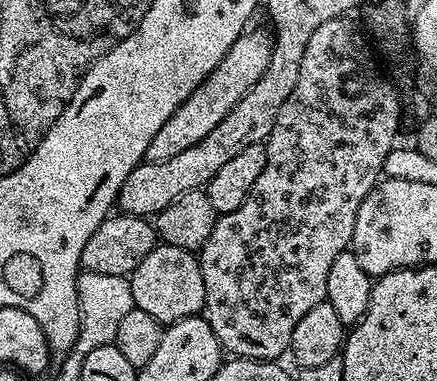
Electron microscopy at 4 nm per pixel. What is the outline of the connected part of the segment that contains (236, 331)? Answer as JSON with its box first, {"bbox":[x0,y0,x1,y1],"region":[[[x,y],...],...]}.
{"bbox":[198,16,403,362],"region":[[[337,16],[332,18],[332,22],[320,22],[320,26],[312,33],[312,38],[308,38],[308,46],[304,46],[304,58],[300,58],[300,78],[296,78],[296,87],[292,89],[292,94],[288,94],[288,102],[284,102],[284,106],[280,106],[280,114],[276,114],[276,122],[270,131],[270,137],[264,141],[266,146],[266,165],[264,170],[260,173],[260,178],[256,178],[256,183],[252,185],[252,190],[248,190],[248,198],[244,198],[244,202],[240,202],[240,206],[236,206],[236,210],[231,212],[223,212],[218,217],[216,226],[212,230],[212,234],[208,234],[208,242],[204,242],[204,246],[200,249],[198,256],[198,265],[204,274],[204,302],[206,307],[204,309],[204,318],[212,326],[212,330],[216,334],[219,344],[231,357],[245,358],[247,360],[264,360],[267,362],[277,361],[278,356],[286,356],[290,347],[290,339],[292,338],[292,330],[296,330],[296,325],[300,323],[300,318],[304,318],[304,314],[308,314],[308,310],[312,310],[312,306],[323,303],[326,299],[326,291],[328,290],[328,270],[332,270],[332,262],[336,262],[336,254],[347,251],[350,248],[350,239],[356,230],[356,214],[360,210],[360,202],[364,202],[364,198],[368,198],[368,194],[378,183],[380,177],[383,175],[382,167],[388,158],[388,154],[396,146],[394,140],[398,136],[398,123],[402,120],[403,101],[399,97],[399,91],[395,85],[388,79],[387,73],[378,69],[379,61],[376,59],[375,53],[372,51],[371,45],[368,43],[367,37],[364,35],[363,29],[357,24],[354,25],[350,18],[346,16]]]}

